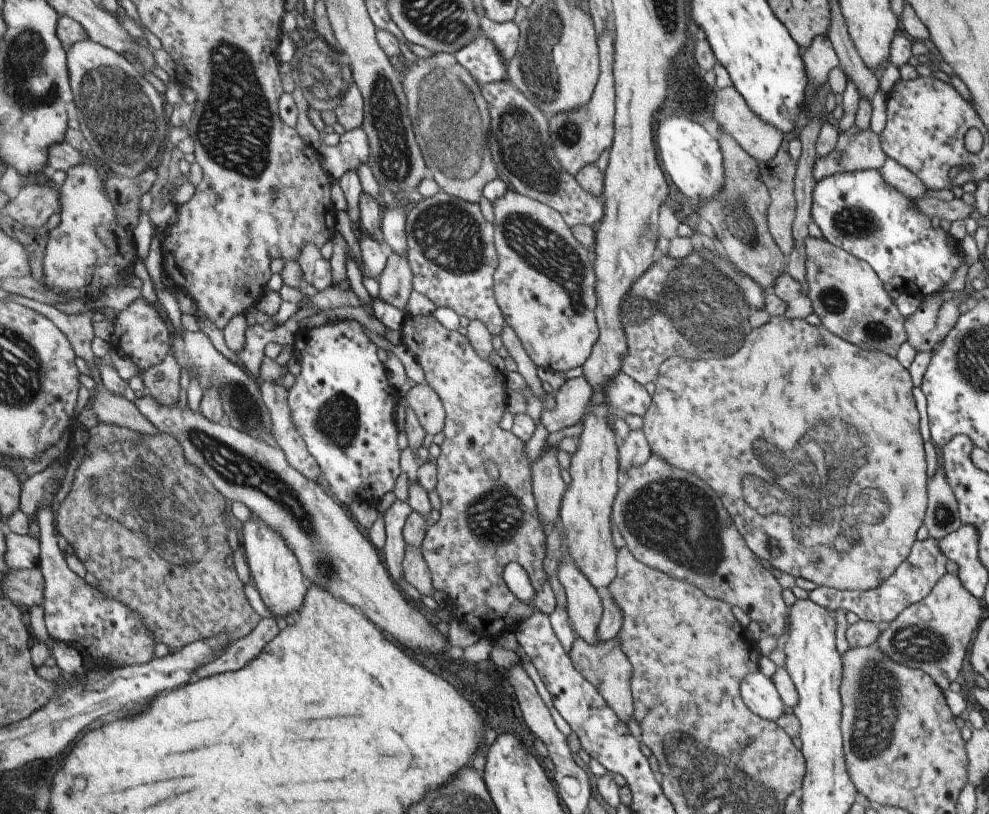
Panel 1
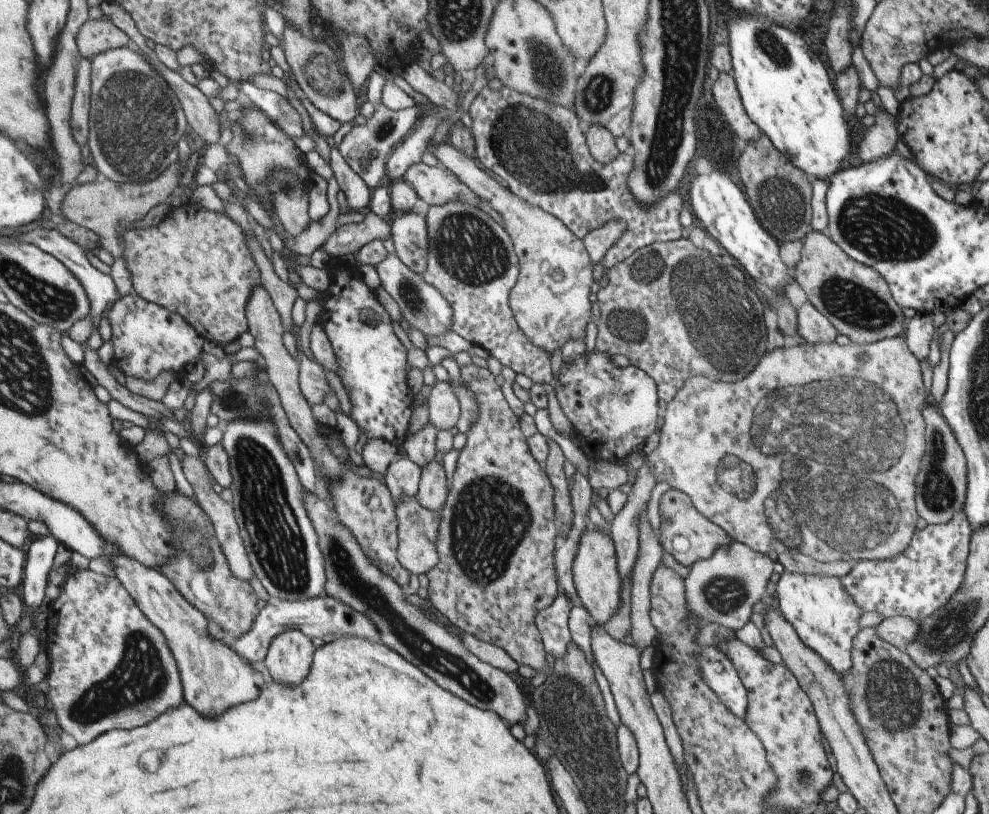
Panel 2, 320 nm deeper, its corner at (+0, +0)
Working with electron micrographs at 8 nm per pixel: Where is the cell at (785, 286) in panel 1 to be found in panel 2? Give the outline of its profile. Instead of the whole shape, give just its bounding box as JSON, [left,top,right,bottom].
[796,304,838,343]

